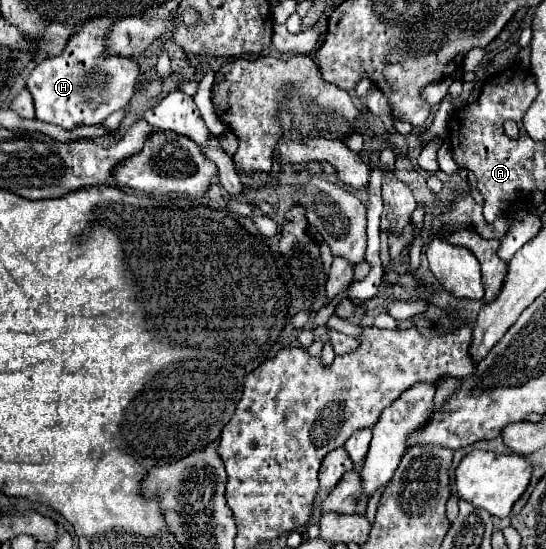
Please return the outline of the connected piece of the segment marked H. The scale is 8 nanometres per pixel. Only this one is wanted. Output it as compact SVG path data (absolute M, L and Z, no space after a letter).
M98 16L86 24L74 26L64 52L44 58L28 78L28 90L34 98L36 118L73 130L84 124L100 124L112 112L124 108L136 92L140 66L134 58L106 54L106 38L114 18Z

